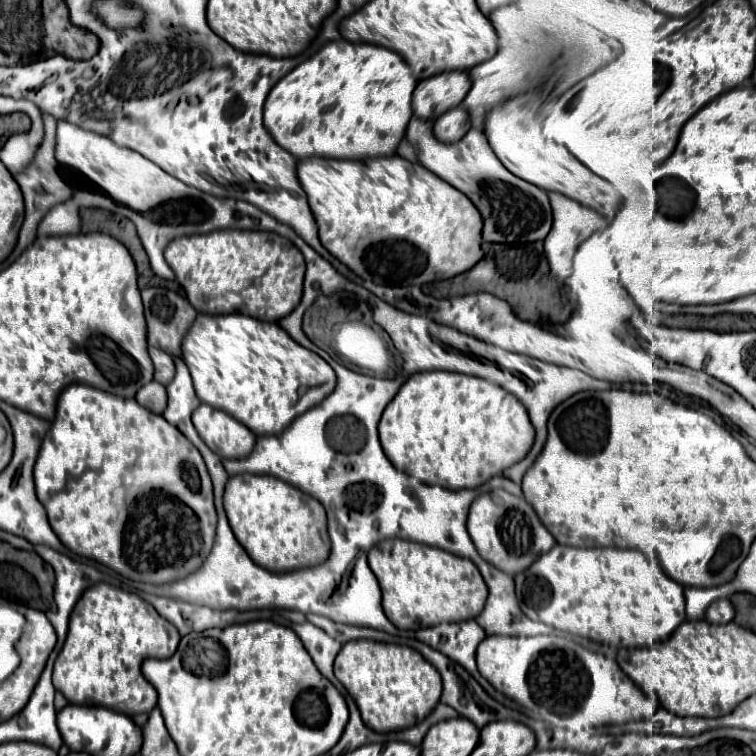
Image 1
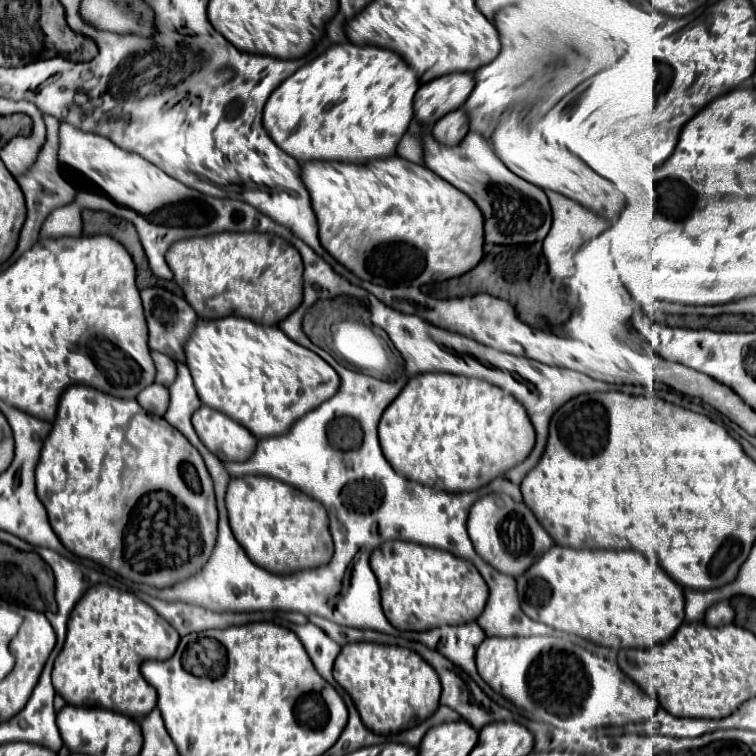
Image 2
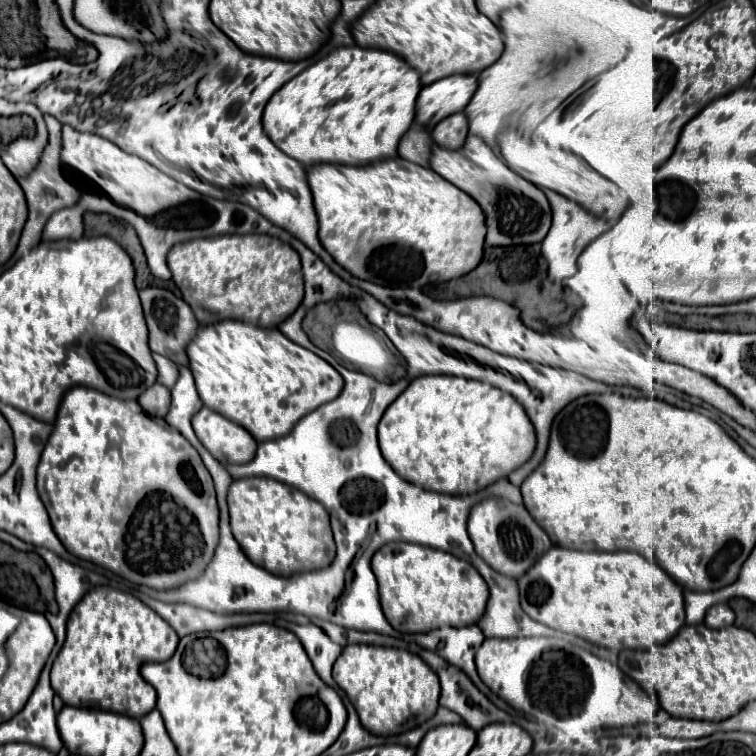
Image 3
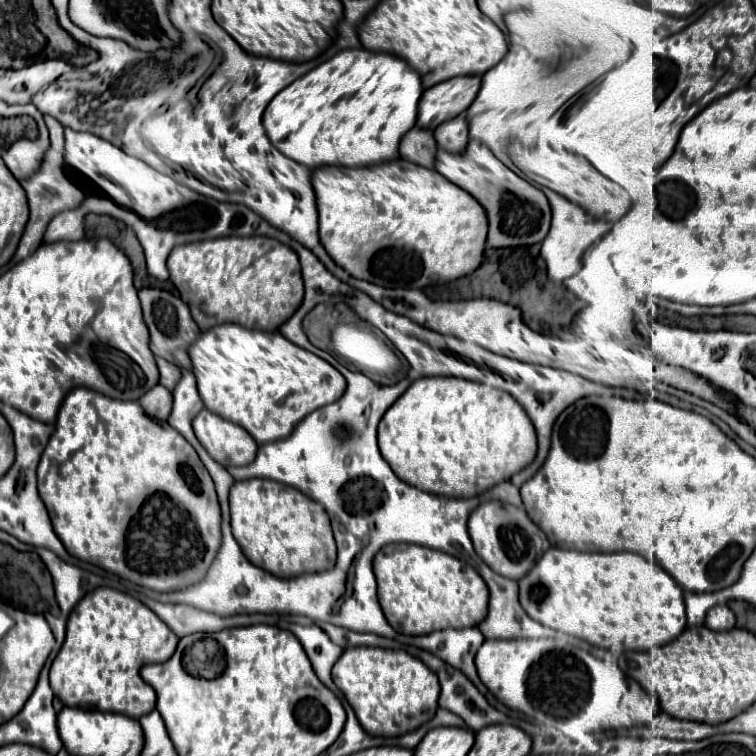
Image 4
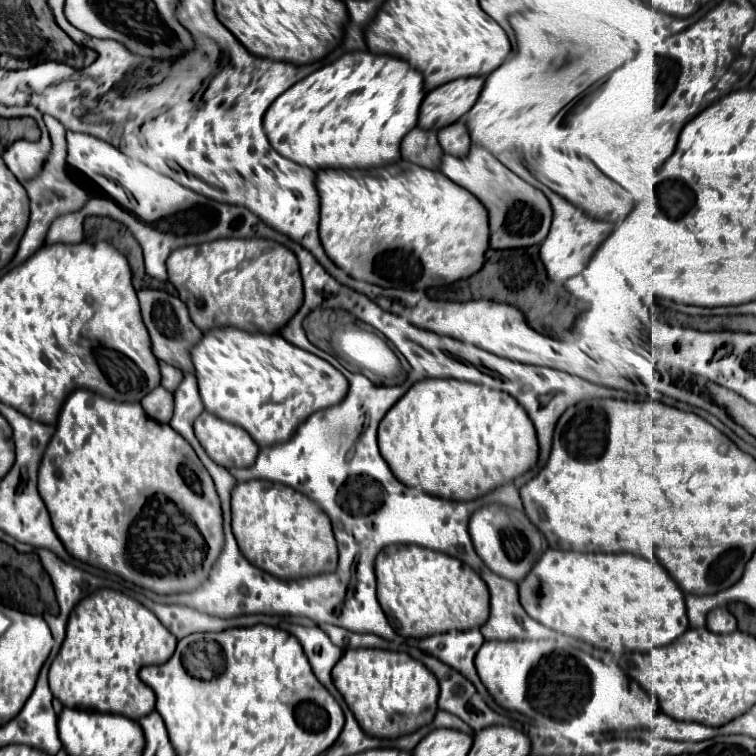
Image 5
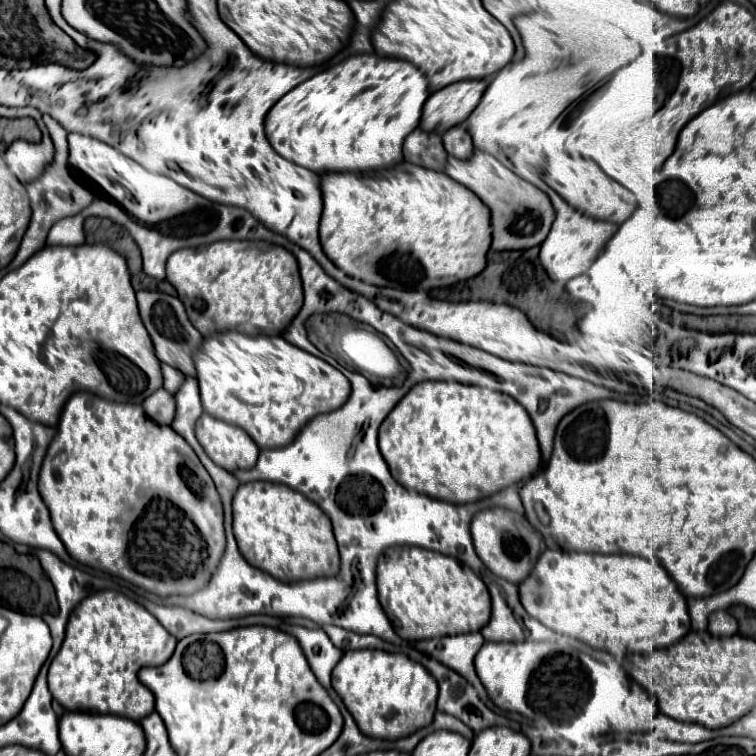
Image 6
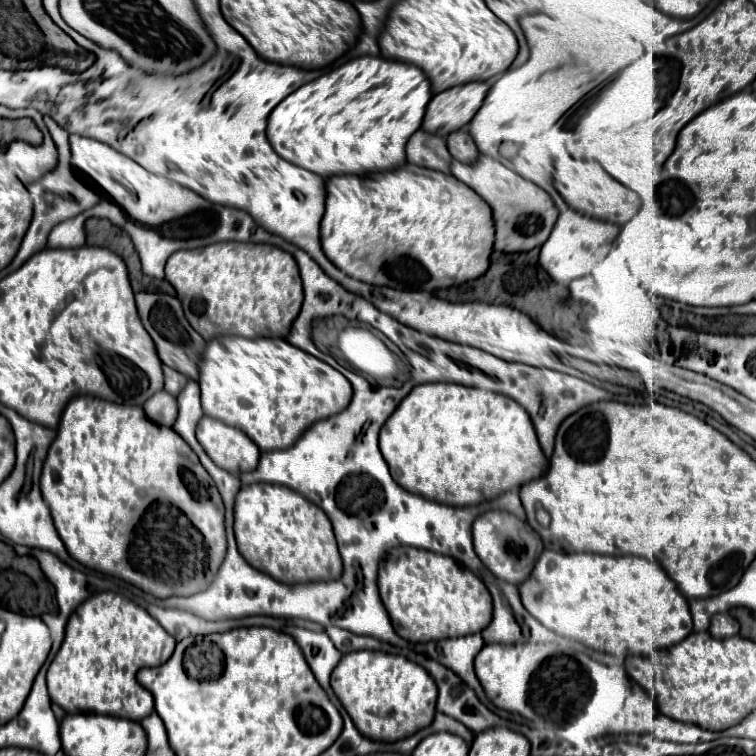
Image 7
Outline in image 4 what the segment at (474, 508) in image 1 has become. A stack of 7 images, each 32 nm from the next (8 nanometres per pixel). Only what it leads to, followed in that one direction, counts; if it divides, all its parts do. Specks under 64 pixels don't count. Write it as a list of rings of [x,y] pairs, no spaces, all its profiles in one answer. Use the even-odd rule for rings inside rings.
[[[502,502],[480,504],[468,520],[468,532],[474,542],[476,554],[500,576],[520,580],[528,574],[528,568],[542,556],[542,548],[550,548],[546,534],[528,518],[524,508],[516,508]]]

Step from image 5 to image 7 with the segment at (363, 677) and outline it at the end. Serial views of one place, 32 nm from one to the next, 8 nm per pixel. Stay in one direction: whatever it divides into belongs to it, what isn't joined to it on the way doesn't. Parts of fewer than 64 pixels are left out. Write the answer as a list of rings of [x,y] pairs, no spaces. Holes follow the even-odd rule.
[[[374,650],[344,654],[332,672],[332,690],[352,716],[362,736],[382,742],[396,742],[432,724],[436,714],[438,688],[424,668],[406,660]]]

